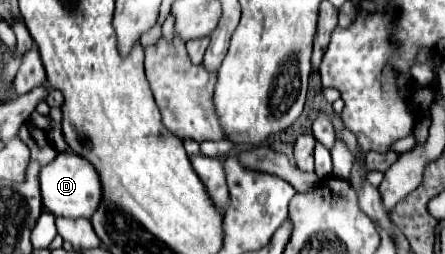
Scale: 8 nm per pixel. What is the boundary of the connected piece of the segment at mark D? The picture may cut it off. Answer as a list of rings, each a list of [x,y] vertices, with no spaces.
[[[59,153],[51,163],[43,165],[39,171],[39,187],[43,205],[57,217],[91,217],[101,201],[101,183],[97,179],[97,171],[93,171],[93,165],[87,163],[87,159],[81,159],[75,153]]]

